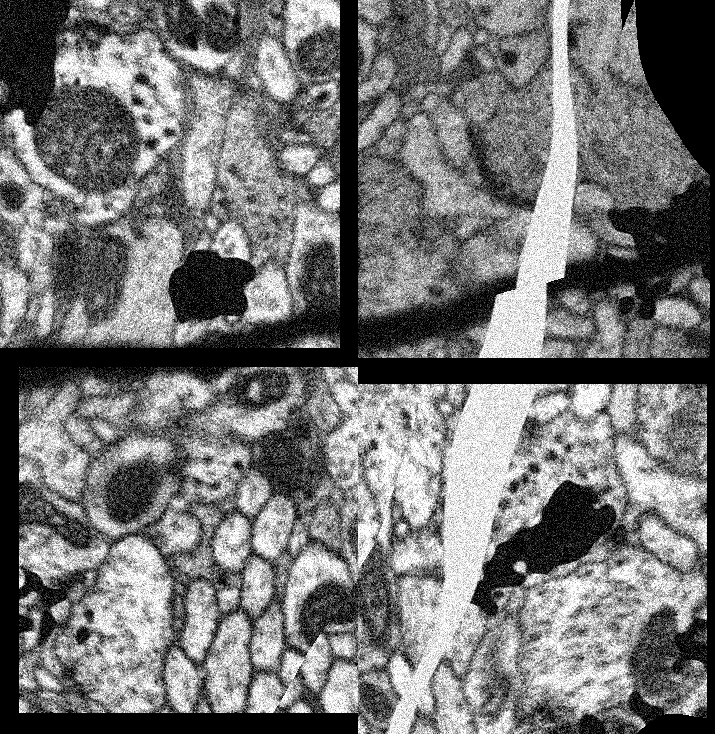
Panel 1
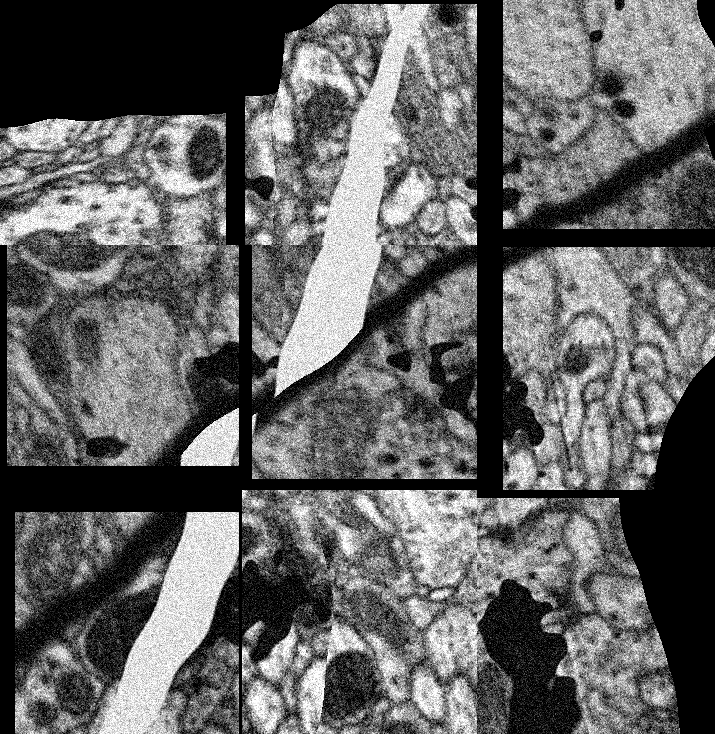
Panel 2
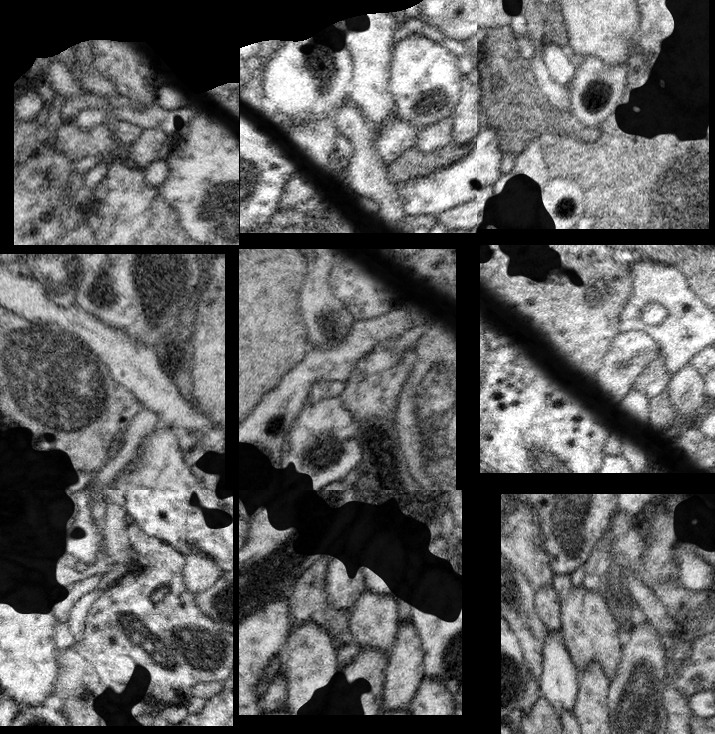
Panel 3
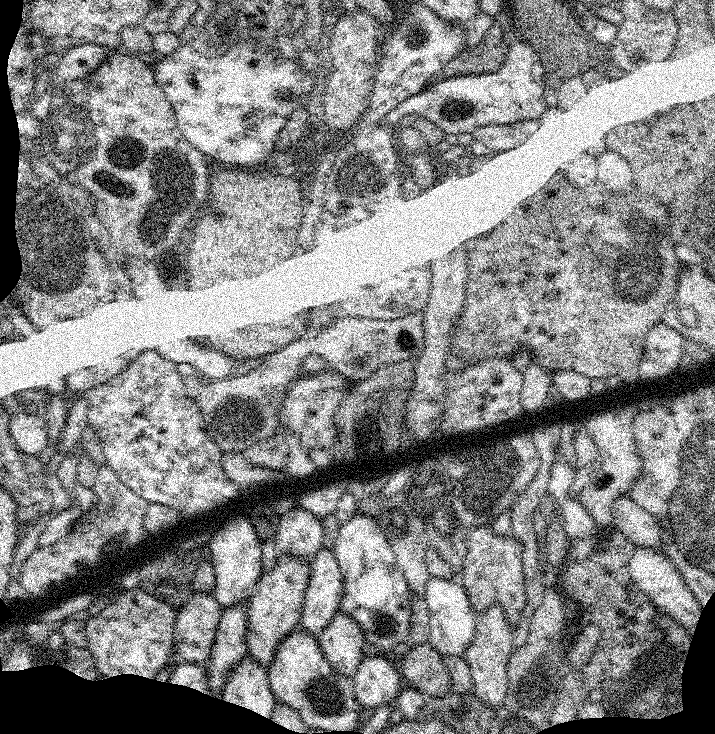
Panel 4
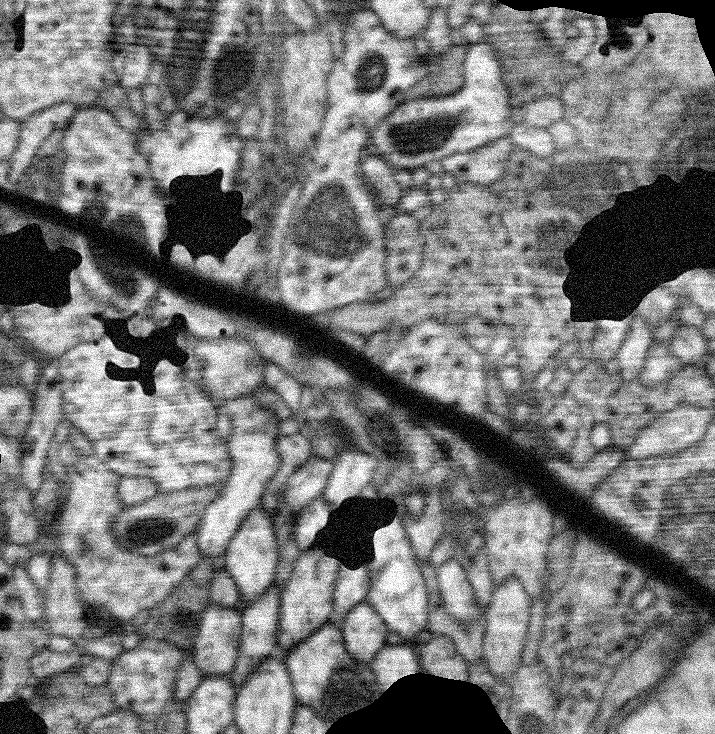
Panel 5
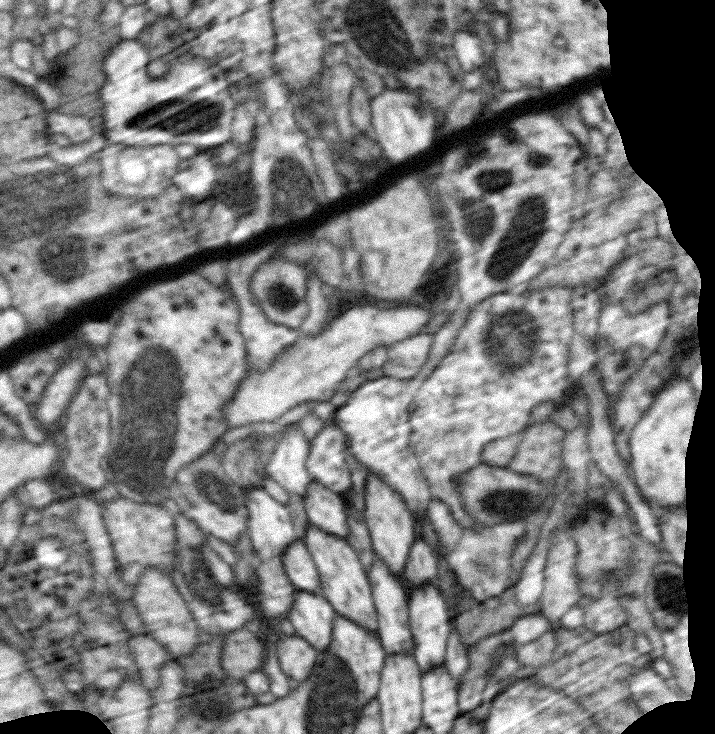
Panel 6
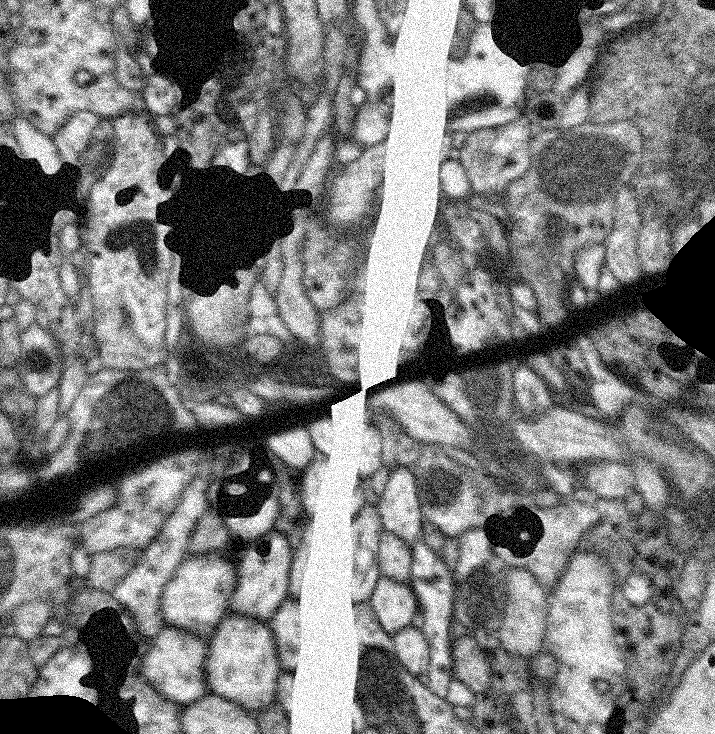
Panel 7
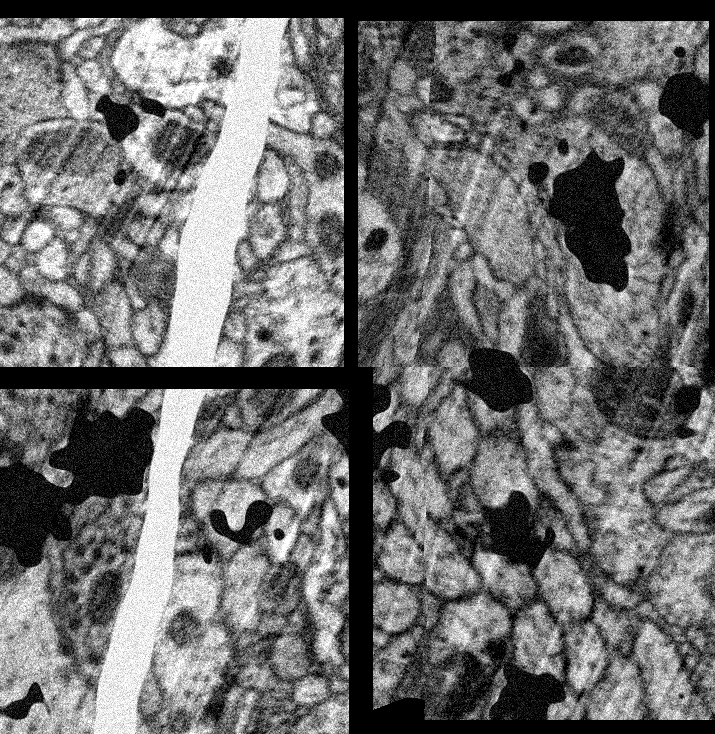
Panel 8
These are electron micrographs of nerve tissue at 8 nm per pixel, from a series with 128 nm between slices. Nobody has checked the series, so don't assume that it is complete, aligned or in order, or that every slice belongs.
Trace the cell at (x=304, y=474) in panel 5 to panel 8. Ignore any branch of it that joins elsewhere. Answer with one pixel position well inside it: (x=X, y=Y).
(x=452, y=438)

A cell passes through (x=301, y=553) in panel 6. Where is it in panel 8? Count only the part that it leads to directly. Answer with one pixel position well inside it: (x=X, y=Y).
(x=379, y=505)

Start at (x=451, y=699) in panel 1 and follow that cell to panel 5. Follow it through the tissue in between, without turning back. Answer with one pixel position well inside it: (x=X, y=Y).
(x=508, y=615)

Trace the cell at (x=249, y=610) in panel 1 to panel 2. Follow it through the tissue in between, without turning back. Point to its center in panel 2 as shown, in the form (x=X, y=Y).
(x=264, y=704)

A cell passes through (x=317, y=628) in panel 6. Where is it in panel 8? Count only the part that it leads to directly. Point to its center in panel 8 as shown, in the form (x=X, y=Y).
(x=396, y=553)

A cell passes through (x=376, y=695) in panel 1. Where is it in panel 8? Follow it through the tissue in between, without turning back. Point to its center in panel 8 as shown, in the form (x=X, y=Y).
(x=289, y=657)

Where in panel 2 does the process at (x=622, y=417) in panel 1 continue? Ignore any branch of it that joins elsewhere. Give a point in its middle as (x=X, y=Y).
(x=623, y=433)

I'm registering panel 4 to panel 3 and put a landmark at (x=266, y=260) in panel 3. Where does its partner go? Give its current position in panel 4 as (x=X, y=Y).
(x=268, y=203)

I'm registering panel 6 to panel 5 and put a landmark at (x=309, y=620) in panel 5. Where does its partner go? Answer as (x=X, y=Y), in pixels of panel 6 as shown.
(x=359, y=627)

